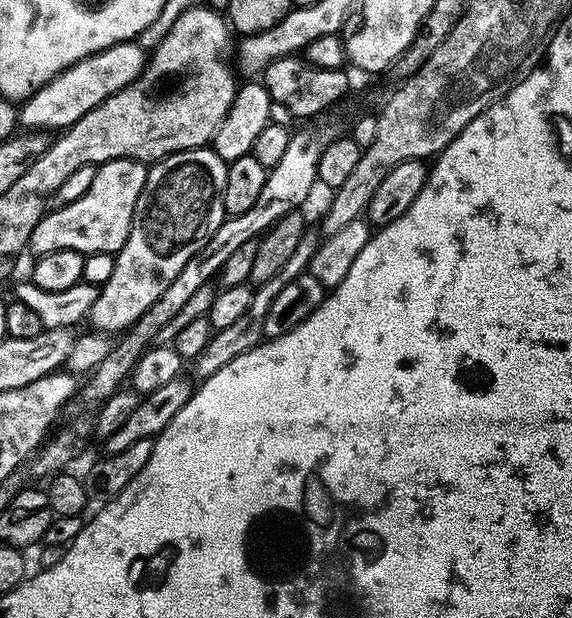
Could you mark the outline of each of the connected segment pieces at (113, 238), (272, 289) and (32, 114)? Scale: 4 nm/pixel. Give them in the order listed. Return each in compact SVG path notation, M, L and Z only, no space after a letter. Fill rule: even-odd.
M111 160L99 165L94 174L94 182L90 182L90 190L82 194L69 204L60 204L53 207L41 220L38 226L34 226L34 234L30 234L28 248L36 256L45 256L54 250L74 250L75 252L111 253L115 254L122 250L126 238L130 234L130 226L134 218L134 206L138 206L138 198L146 186L149 165L142 160Z
M312 230L305 231L302 242L298 242L294 254L290 254L290 258L286 261L286 266L282 266L280 273L270 282L259 285L253 291L250 310L246 314L242 314L242 318L238 318L238 322L233 322L231 326L226 326L226 330L213 331L212 340L206 346L206 350L196 357L194 361L197 377L203 378L222 370L222 366L226 366L226 362L234 362L234 358L238 358L238 354L246 354L251 348L257 347L264 340L264 315L266 310L270 310L270 302L274 302L274 297L282 291L282 286L286 282L298 278L306 271L310 258L322 239L321 233L317 232L312 232Z
M139 43L115 44L93 56L82 58L74 66L58 74L46 86L42 86L23 101L18 108L18 120L28 130L63 130L69 128L82 114L94 110L110 94L118 94L130 82L142 74L146 63L146 52ZM144 51L144 52L143 52Z

